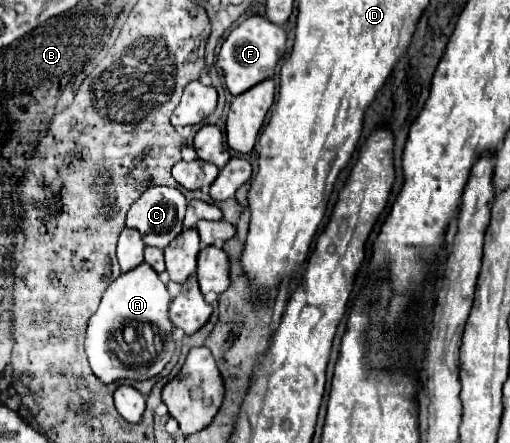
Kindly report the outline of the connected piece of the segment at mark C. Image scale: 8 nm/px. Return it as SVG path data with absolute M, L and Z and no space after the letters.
M152 186L130 206L126 226L136 228L142 234L144 244L156 246L156 248L166 248L168 242L182 232L184 212L186 212L186 198L178 188Z

